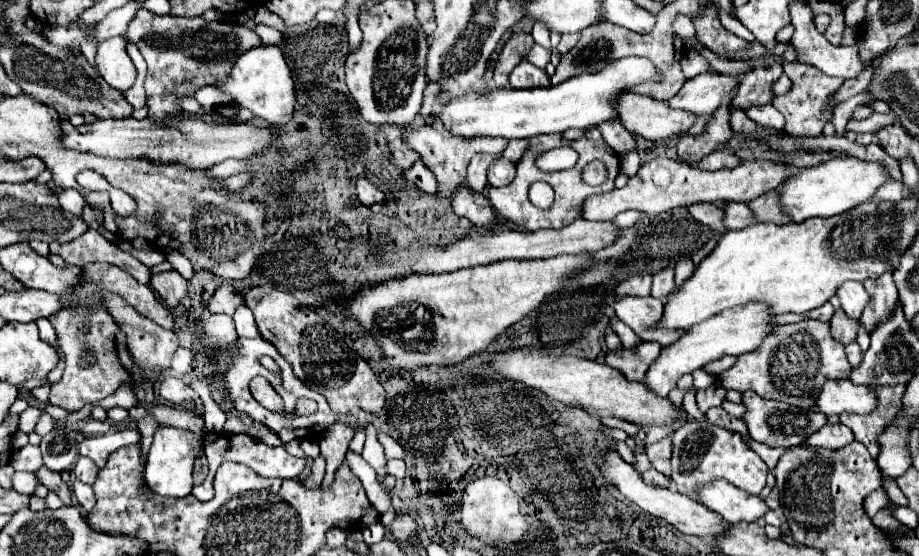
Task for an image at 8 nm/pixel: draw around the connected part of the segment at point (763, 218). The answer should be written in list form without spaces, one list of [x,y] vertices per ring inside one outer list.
[[[776,191],[760,195],[758,199],[750,201],[748,207],[752,209],[756,221],[760,221],[760,223],[776,223],[776,225],[786,225],[788,223],[788,217],[778,207]]]

